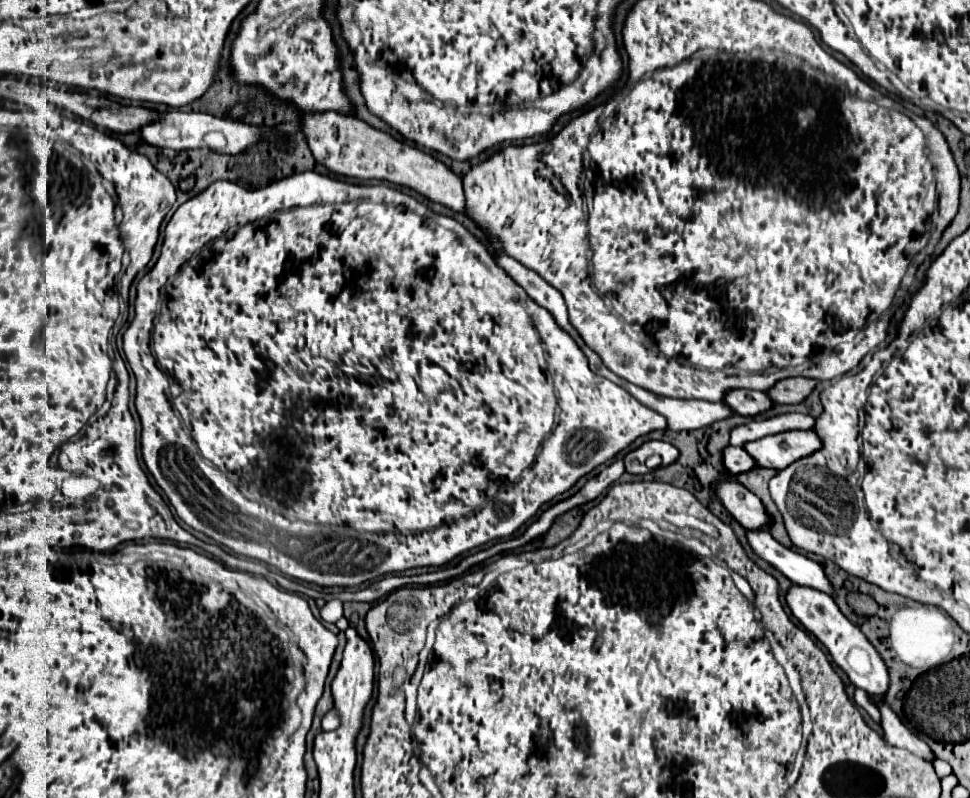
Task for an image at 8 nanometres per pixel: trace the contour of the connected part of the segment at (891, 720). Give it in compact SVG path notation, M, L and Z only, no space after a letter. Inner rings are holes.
M884 704L880 706L882 710L882 730L884 730L884 740L890 744L890 746L896 746L896 748L906 748L910 750L912 754L928 760L930 764L934 764L936 760L936 754L930 750L930 746L926 746L926 742L922 742L918 736L914 736L902 722L900 718Z

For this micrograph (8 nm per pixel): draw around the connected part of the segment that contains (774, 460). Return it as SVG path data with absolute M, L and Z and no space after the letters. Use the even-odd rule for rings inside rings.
M788 430L786 434L772 434L758 442L746 442L744 450L758 462L758 466L782 470L820 446L822 442L814 430Z

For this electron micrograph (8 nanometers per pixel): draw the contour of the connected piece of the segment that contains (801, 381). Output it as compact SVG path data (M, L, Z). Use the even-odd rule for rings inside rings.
M786 378L774 384L770 390L766 390L766 396L770 396L778 404L796 404L802 402L812 388L816 386L816 380L810 378Z

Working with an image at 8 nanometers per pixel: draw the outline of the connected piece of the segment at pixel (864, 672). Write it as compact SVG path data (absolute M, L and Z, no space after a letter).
M790 586L788 594L786 594L786 602L792 610L792 614L796 616L796 620L808 630L812 632L832 654L832 660L848 674L850 682L856 688L862 686L888 686L888 670L886 664L882 662L880 654L876 652L876 648L868 642L868 638L860 632L860 628L856 628L836 606L836 602L822 594L822 590L814 590L812 586Z

